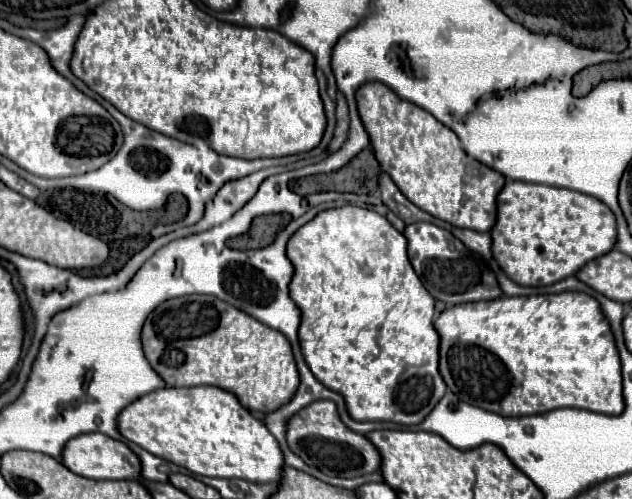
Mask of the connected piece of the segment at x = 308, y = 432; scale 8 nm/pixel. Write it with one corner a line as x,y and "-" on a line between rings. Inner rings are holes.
315,401
309,407
301,409
287,427
289,449
295,451
307,465
321,469
331,477
359,477
381,471
381,453
375,445
361,433
347,429
339,419
337,407
333,401

